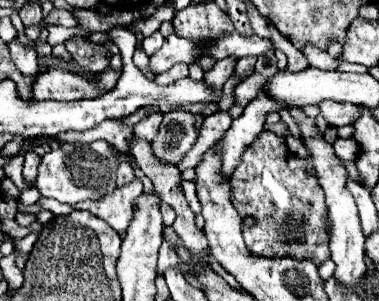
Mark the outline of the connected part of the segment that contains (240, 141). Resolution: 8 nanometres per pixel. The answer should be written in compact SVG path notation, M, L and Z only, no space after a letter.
M260 92L244 108L244 112L232 120L232 126L214 146L216 154L222 160L222 176L230 176L236 170L242 160L244 148L248 148L248 144L252 144L256 136L264 130L266 116L270 112L282 112L284 108L288 108L288 104L276 104L272 96L264 96L264 92Z

